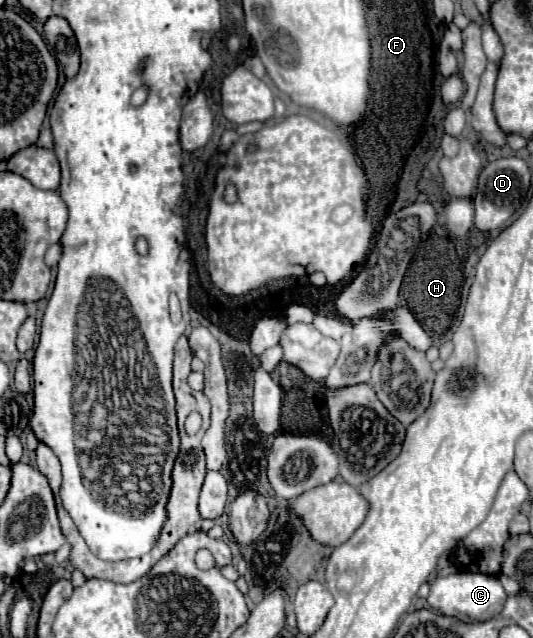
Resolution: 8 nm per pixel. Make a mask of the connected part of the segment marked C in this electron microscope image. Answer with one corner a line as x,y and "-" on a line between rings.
463,571
435,579
435,583
431,585
431,593
427,597
429,605
437,609
439,613
457,617
457,619
469,619
469,621
487,621
495,617
497,613
501,613
505,599
507,599
507,593
497,577
479,575
479,573
463,573

